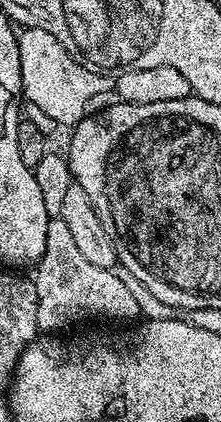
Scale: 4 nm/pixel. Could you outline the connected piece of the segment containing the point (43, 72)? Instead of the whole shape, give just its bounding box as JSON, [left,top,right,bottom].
[18,28,114,138]

